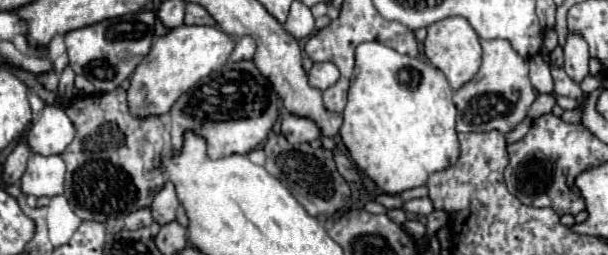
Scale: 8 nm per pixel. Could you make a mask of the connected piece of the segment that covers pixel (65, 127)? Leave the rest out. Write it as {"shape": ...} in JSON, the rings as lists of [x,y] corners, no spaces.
{"shape":[[[44,106],[40,118],[30,128],[26,144],[34,154],[50,156],[62,154],[62,150],[72,142],[74,126],[66,112],[58,106]]]}

